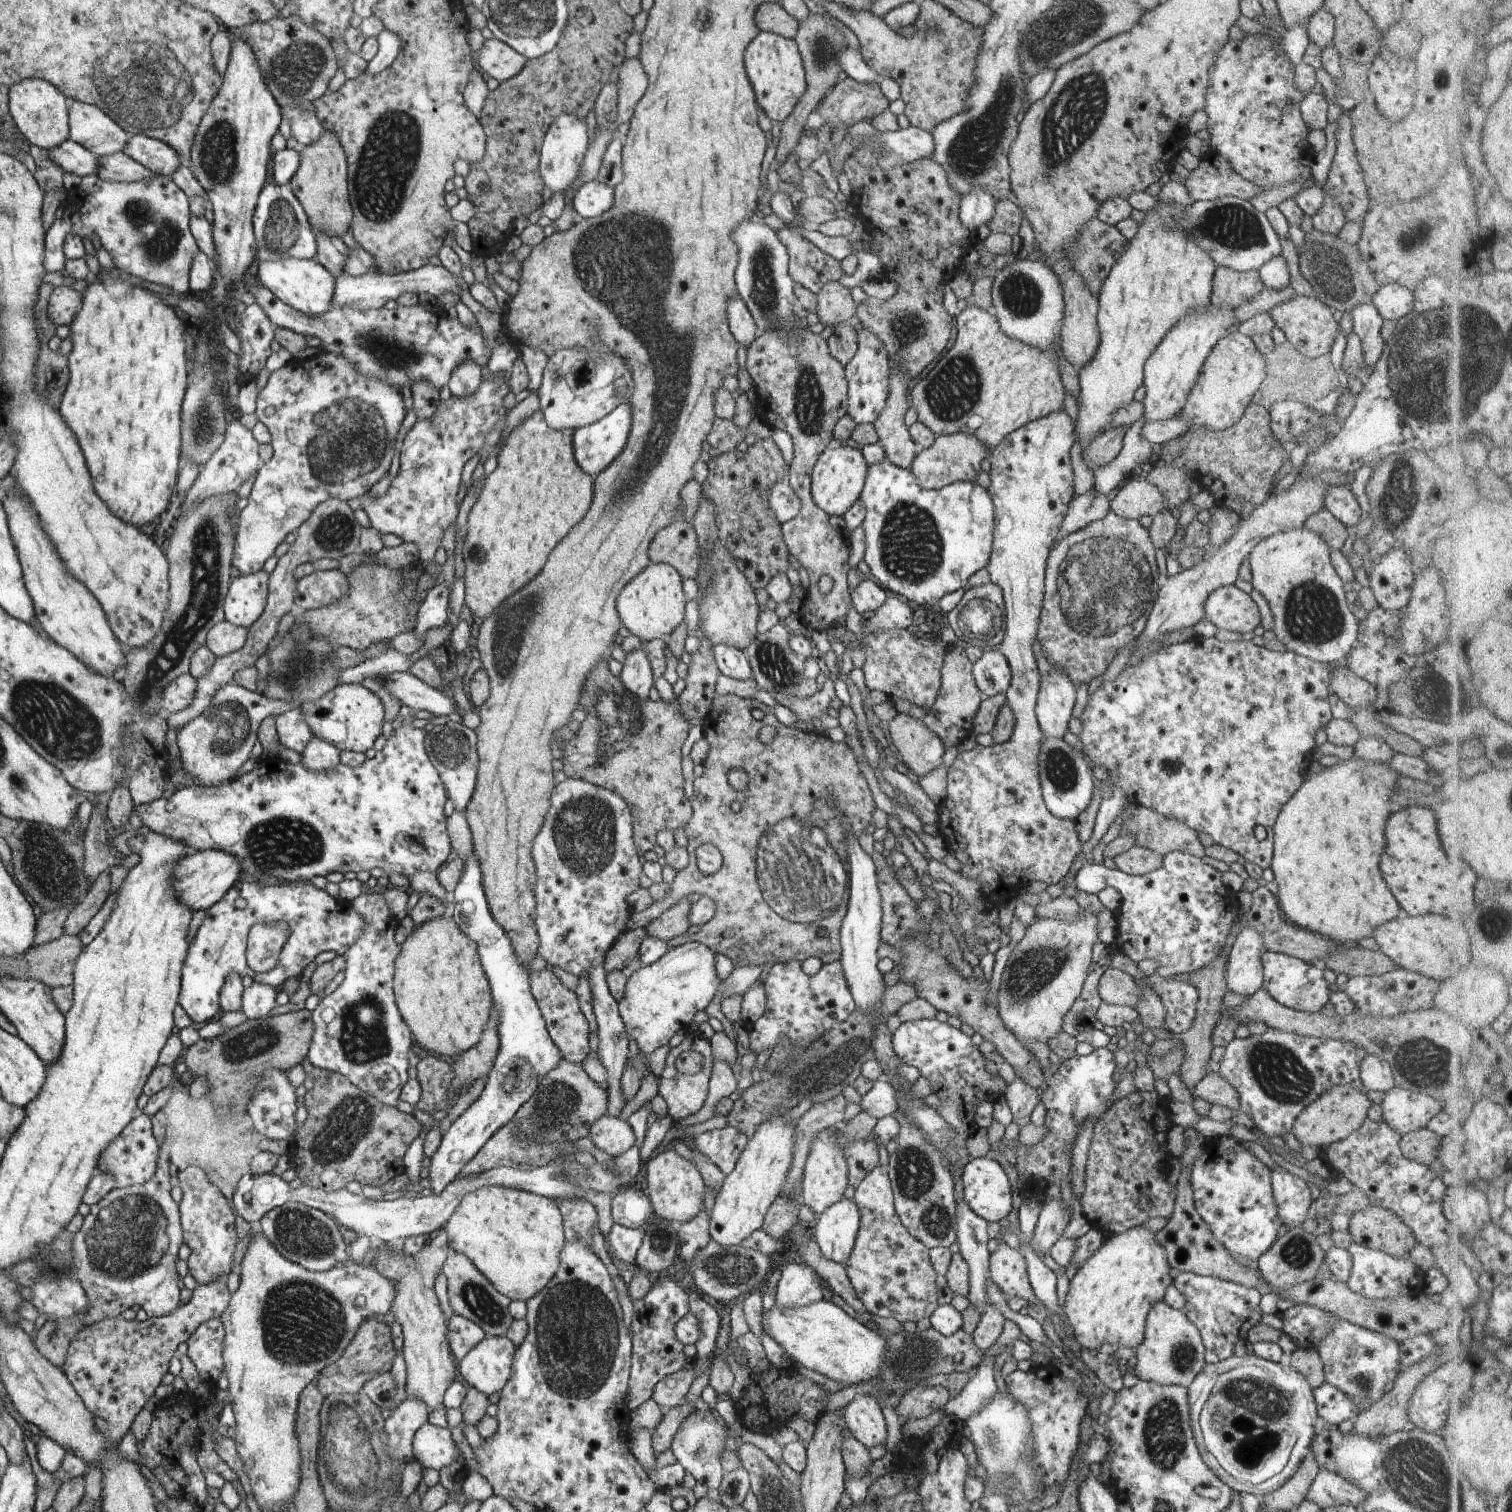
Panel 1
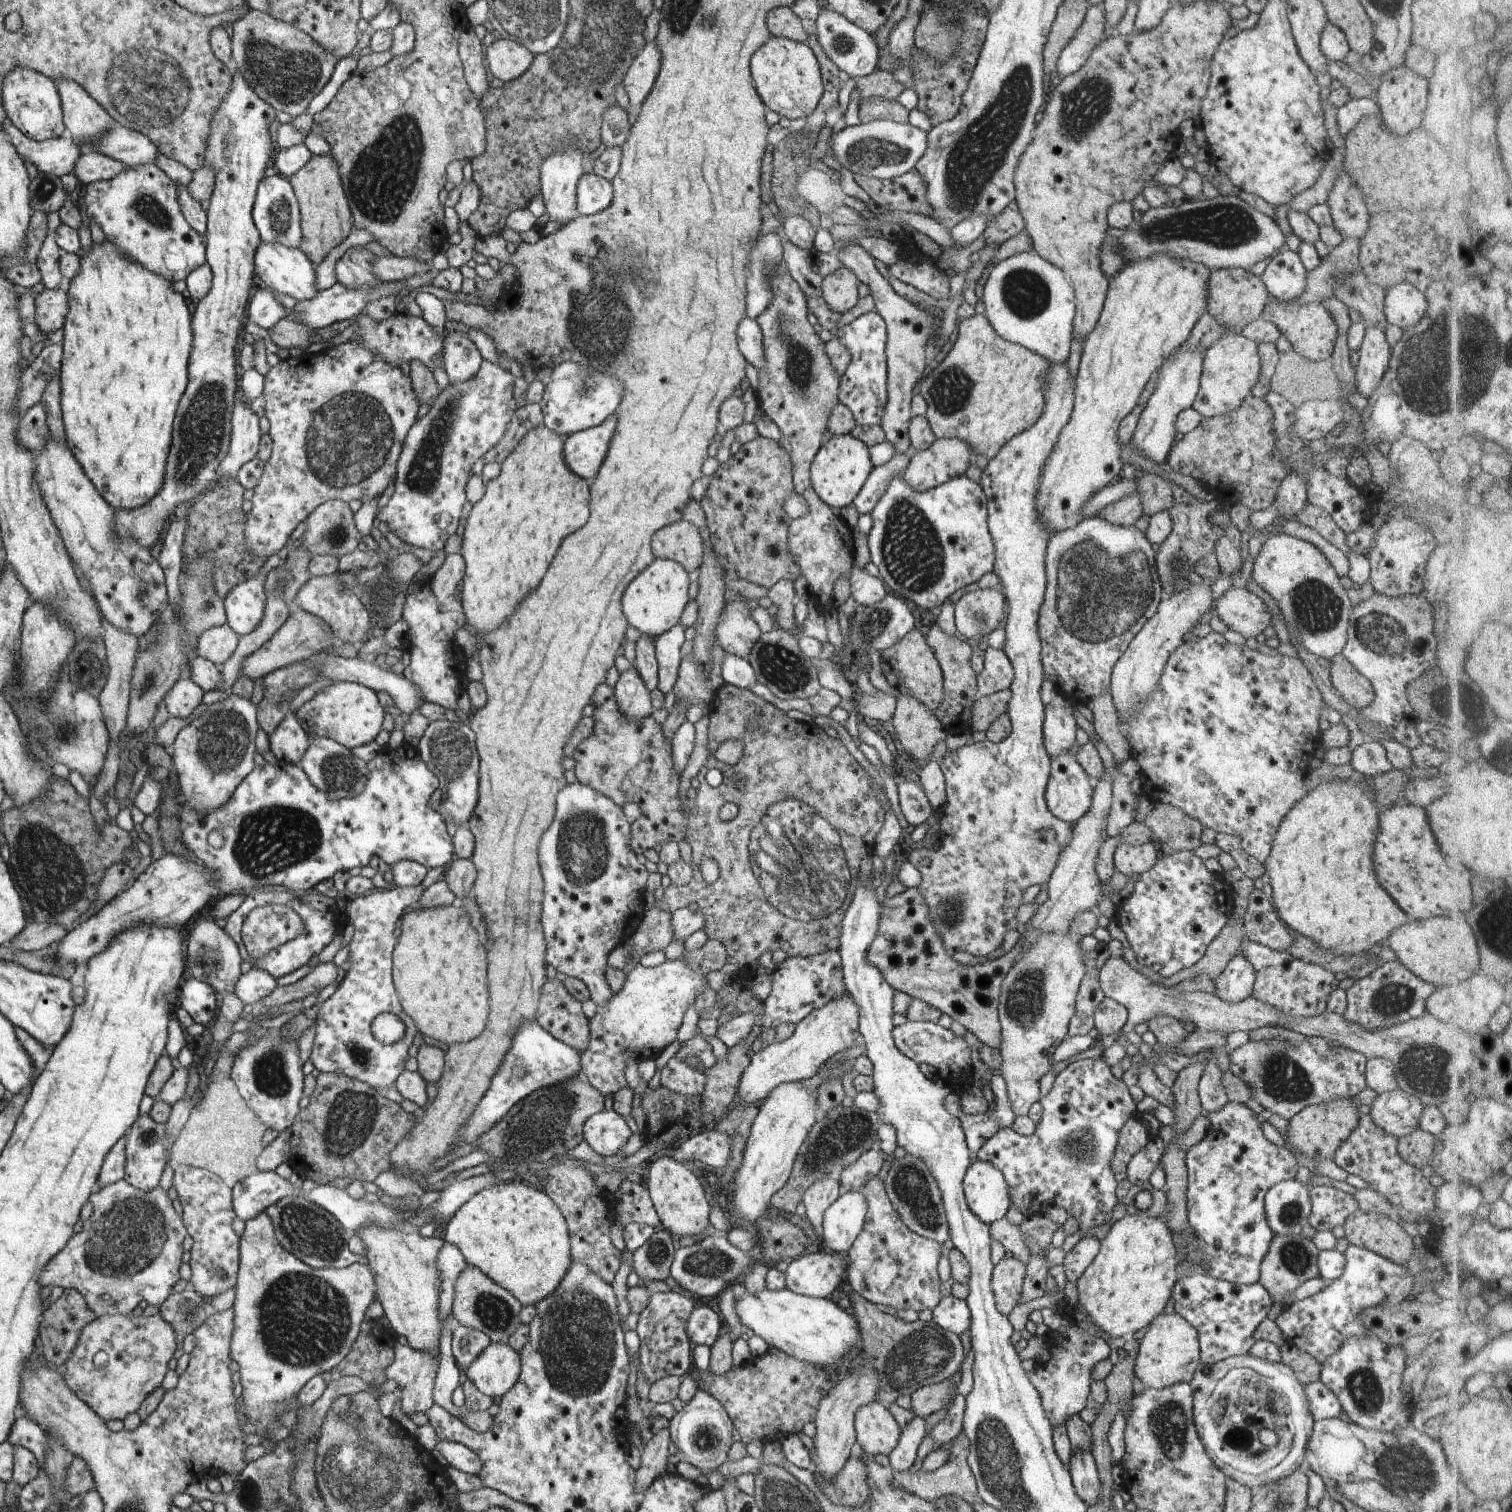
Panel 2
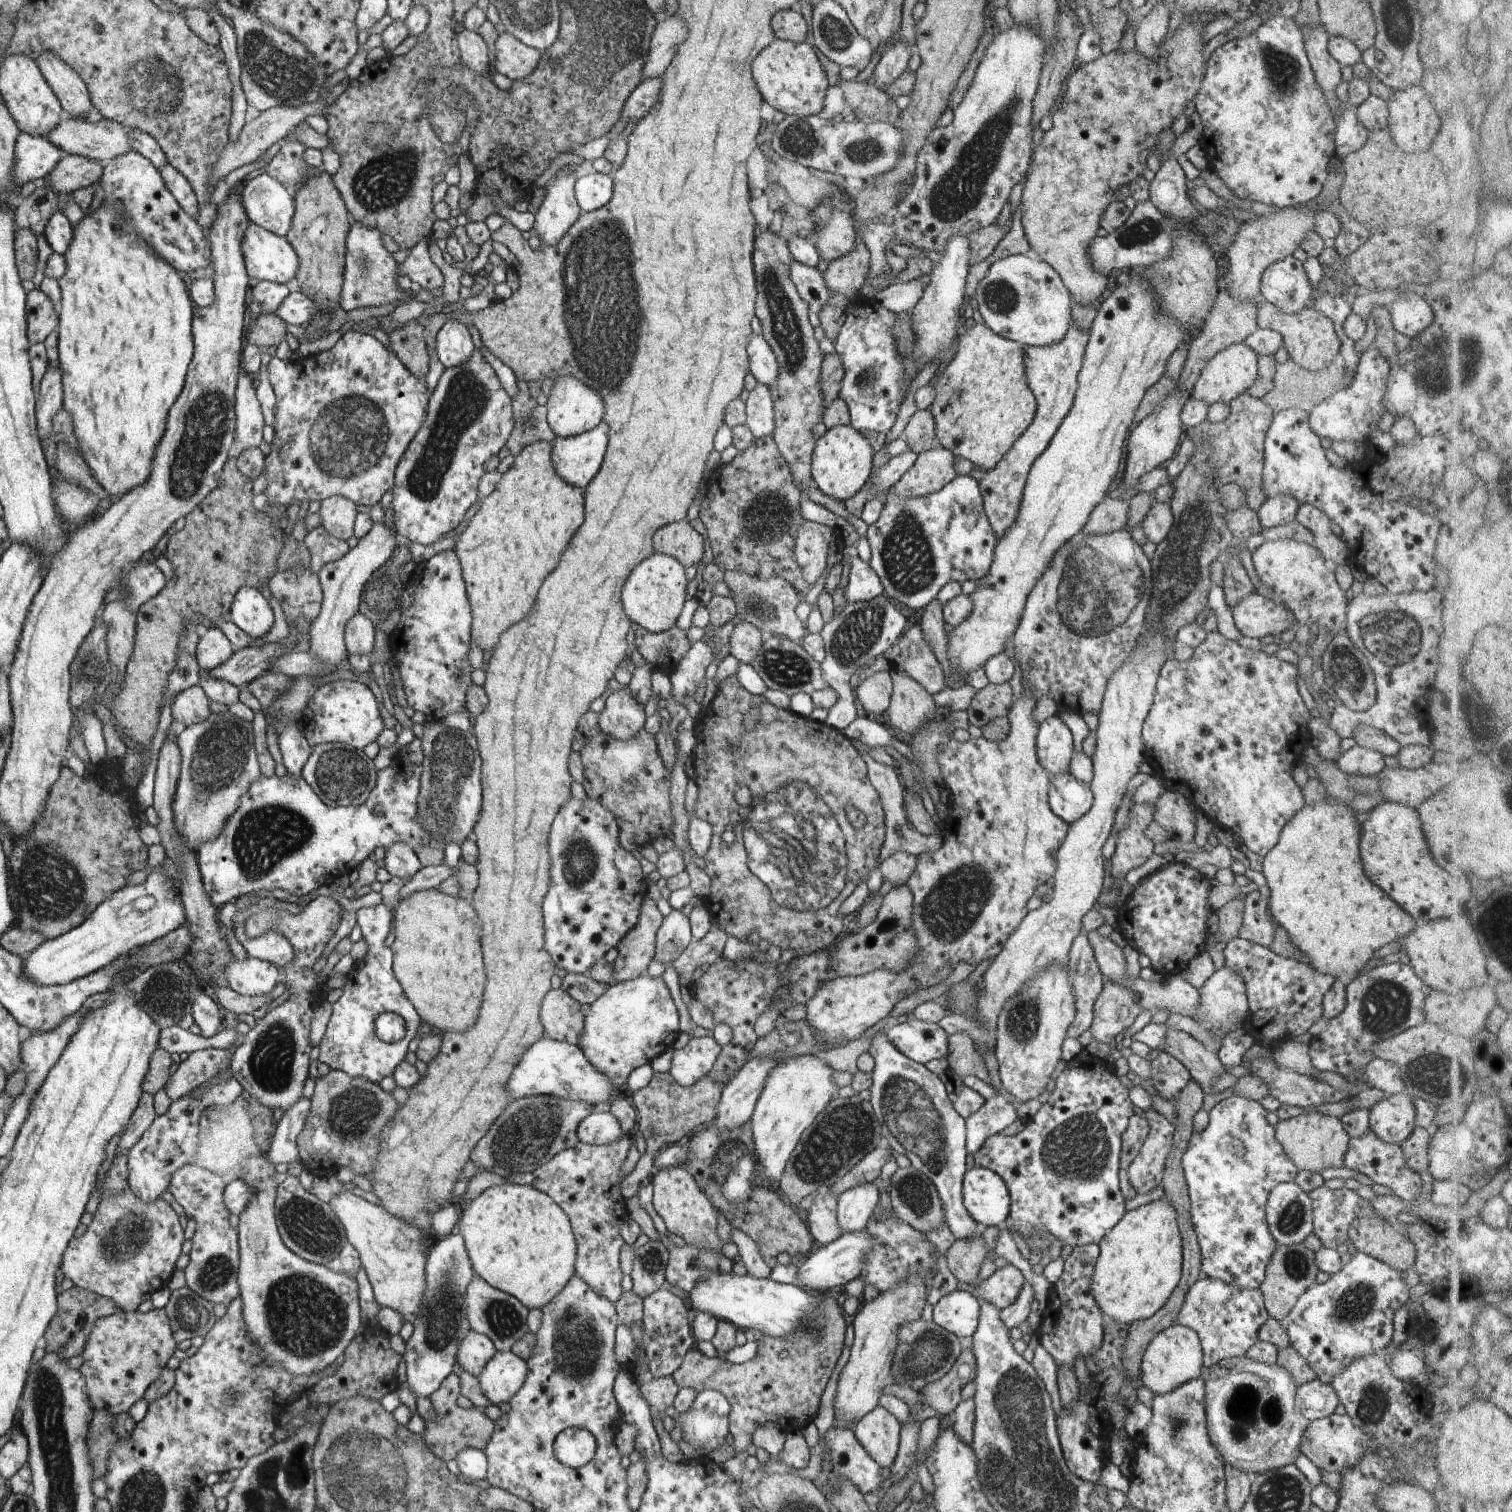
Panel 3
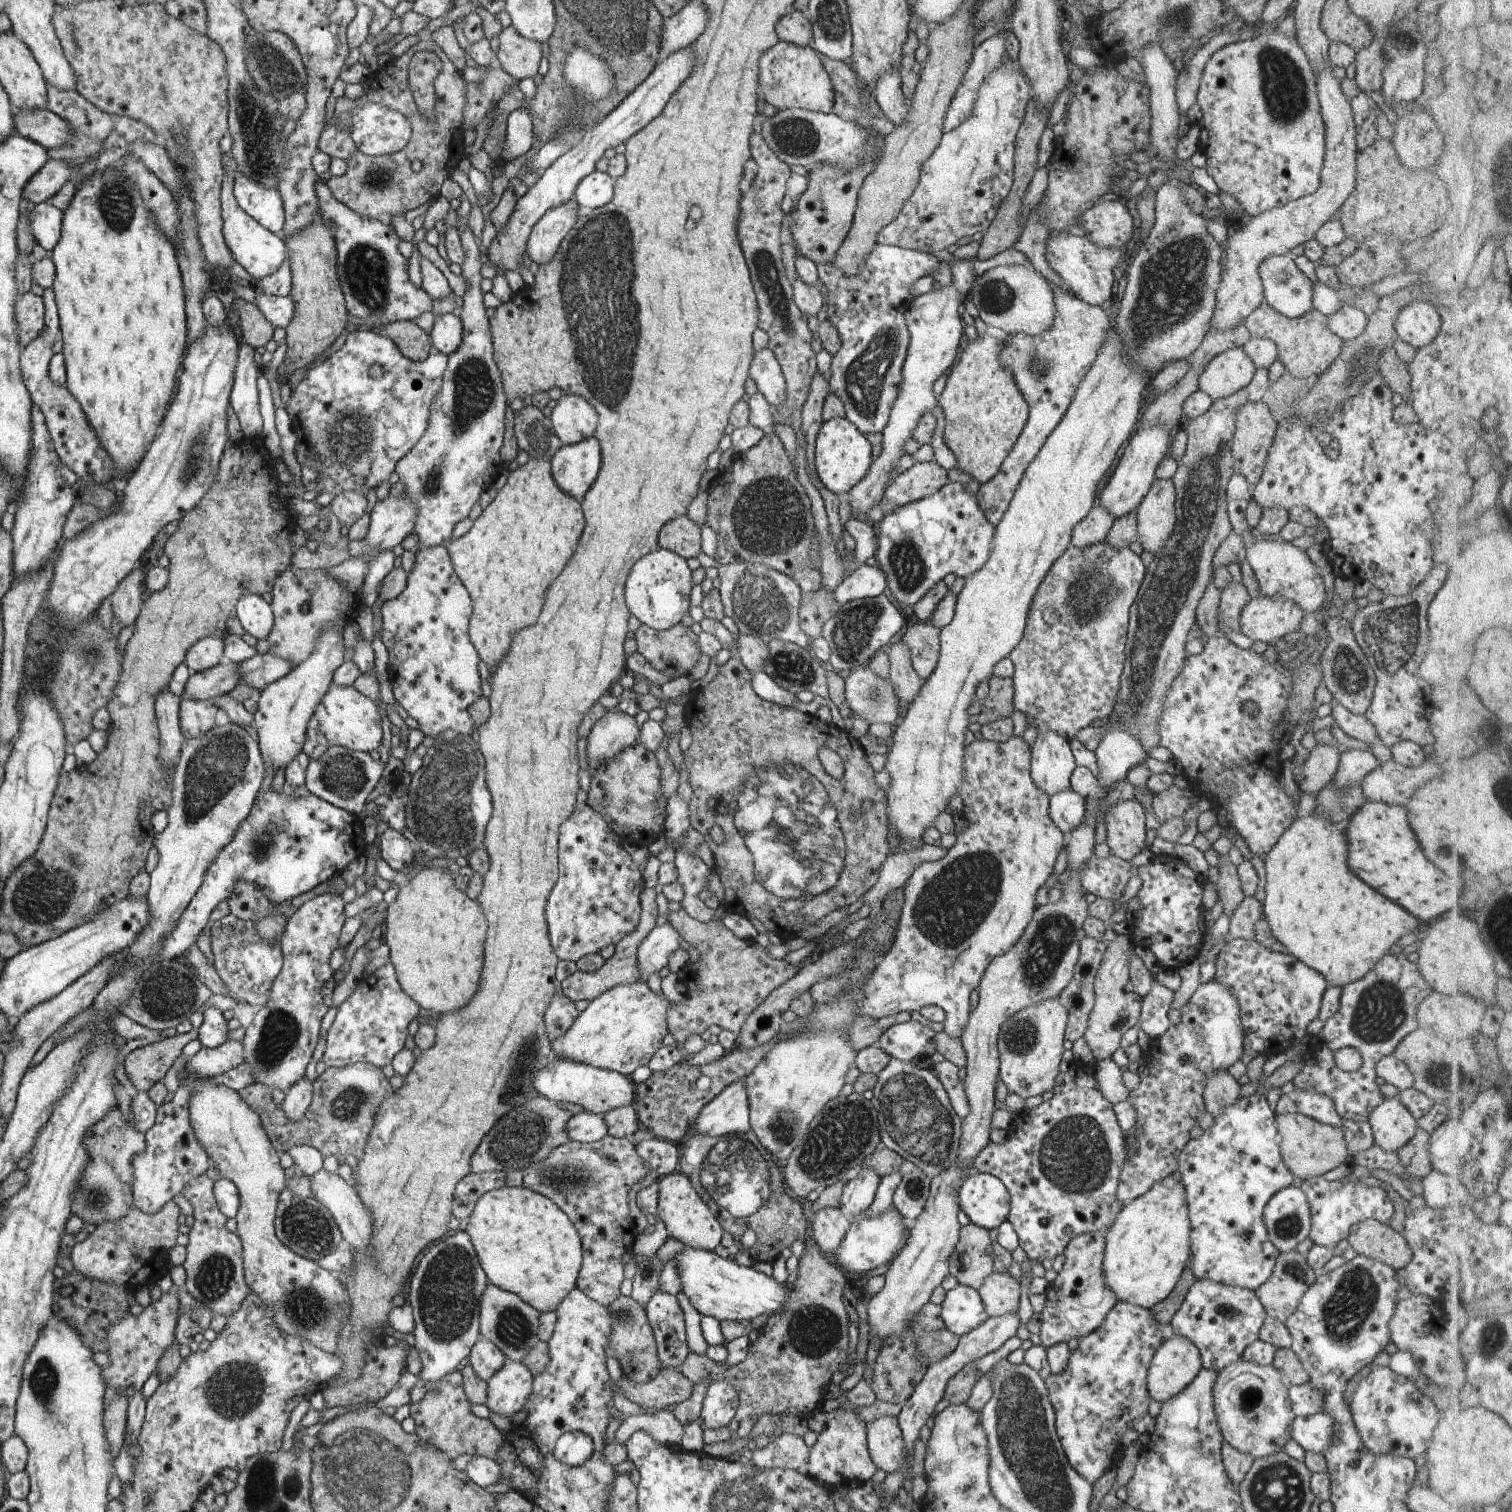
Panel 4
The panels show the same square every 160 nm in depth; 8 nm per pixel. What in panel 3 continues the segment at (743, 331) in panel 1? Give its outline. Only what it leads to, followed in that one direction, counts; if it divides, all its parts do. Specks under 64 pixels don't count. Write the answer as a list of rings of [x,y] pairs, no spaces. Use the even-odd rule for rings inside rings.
[[[753,334],[747,346],[749,356],[749,372],[754,375],[758,385],[769,389],[776,384],[779,375],[779,364],[763,335]]]

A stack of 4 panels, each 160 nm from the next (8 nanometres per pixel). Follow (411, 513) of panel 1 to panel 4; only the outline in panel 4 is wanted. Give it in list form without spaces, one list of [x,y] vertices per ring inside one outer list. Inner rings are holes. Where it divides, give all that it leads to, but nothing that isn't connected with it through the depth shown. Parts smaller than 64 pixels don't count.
[[[465,194],[461,196],[457,210],[459,231],[463,250],[466,252],[462,277],[466,282],[464,304],[460,319],[464,326],[462,344],[450,354],[443,387],[431,407],[431,423],[419,443],[396,466],[396,473],[405,485],[408,502],[416,504],[416,524],[413,533],[418,535],[423,547],[436,547],[450,534],[458,522],[470,514],[480,494],[490,486],[492,474],[503,468],[500,448],[504,442],[506,420],[506,396],[502,390],[499,366],[492,358],[490,311],[485,309],[481,289],[480,250],[478,242],[468,226],[471,204]]]

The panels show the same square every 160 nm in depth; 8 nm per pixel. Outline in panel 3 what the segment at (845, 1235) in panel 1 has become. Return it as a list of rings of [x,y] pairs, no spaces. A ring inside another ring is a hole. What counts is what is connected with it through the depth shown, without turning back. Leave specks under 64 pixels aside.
[[[862,1183],[837,1196],[837,1221],[843,1232],[867,1228],[878,1207],[878,1187]]]

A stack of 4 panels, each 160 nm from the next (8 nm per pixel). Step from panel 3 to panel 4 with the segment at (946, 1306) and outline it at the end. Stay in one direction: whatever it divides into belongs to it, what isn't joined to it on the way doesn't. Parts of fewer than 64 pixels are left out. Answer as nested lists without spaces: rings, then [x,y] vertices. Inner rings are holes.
[[[959,1285],[946,1294],[939,1314],[946,1329],[961,1337],[987,1320],[985,1306],[976,1290]]]

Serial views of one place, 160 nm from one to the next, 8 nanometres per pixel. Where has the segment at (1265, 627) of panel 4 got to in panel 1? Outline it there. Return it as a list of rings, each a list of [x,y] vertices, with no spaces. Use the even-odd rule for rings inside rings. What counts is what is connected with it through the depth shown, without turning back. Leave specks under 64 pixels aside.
[[[1235,585],[1220,587],[1205,602],[1205,618],[1217,628],[1230,632],[1252,632],[1260,625],[1260,612],[1254,600]]]

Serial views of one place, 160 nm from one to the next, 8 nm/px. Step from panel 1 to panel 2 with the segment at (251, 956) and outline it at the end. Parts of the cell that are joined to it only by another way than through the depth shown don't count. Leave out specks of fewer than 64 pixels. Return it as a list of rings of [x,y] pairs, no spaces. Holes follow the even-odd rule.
[[[269,904],[256,908],[242,928],[244,952],[261,959],[269,950],[305,933],[302,917],[286,905]]]

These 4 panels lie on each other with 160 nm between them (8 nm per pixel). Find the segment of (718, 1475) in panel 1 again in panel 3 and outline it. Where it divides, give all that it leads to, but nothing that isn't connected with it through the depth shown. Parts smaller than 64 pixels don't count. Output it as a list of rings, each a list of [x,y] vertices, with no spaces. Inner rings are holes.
[[[704,1389],[696,1395],[692,1408],[680,1414],[683,1439],[698,1450],[698,1446],[708,1452],[725,1444],[729,1433],[728,1399],[714,1389]]]

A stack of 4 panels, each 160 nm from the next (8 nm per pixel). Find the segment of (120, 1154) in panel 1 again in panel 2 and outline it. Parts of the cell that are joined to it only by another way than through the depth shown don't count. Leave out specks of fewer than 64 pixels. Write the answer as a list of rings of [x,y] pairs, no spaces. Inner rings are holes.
[[[144,1115],[137,1118],[137,1121],[128,1130],[127,1141],[125,1142],[125,1167],[123,1179],[132,1186],[148,1192],[154,1190],[160,1184],[160,1176],[164,1168],[170,1165],[169,1148],[165,1143],[165,1124],[156,1123],[152,1117]]]

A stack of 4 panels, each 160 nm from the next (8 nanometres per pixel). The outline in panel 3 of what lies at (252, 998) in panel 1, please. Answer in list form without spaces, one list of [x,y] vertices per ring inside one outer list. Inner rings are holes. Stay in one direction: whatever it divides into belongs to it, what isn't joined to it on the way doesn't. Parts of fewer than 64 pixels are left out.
[[[248,955],[244,960],[232,959],[224,981],[237,993],[251,997],[268,996],[282,978],[280,968],[275,963]]]

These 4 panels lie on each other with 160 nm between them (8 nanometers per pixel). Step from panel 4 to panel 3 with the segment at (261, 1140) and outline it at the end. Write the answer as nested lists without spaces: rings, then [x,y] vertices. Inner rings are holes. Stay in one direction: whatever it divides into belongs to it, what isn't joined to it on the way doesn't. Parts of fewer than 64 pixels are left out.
[[[262,1152],[253,1153],[252,1155],[246,1155],[241,1164],[241,1175],[238,1179],[242,1179],[254,1192],[249,1198],[246,1208],[239,1214],[239,1237],[240,1237],[240,1296],[243,1299],[243,1317],[247,1322],[247,1329],[255,1340],[257,1345],[261,1346],[261,1353],[265,1354],[265,1363],[271,1365],[282,1365],[289,1373],[293,1375],[312,1375],[323,1371],[329,1365],[334,1363],[334,1360],[344,1352],[344,1348],[350,1345],[350,1340],[354,1340],[354,1336],[357,1336],[356,1330],[360,1328],[360,1306],[358,1306],[358,1284],[354,1278],[350,1278],[350,1275],[344,1273],[336,1273],[332,1271],[328,1266],[313,1263],[307,1259],[303,1259],[300,1255],[293,1252],[284,1242],[283,1237],[279,1233],[278,1225],[278,1213],[275,1210],[275,1198],[276,1196],[276,1170],[274,1170],[273,1162],[269,1161],[266,1154]]]

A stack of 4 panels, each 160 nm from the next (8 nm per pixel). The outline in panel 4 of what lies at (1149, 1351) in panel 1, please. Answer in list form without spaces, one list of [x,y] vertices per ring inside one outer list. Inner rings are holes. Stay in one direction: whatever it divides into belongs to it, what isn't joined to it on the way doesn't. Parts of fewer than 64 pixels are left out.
[[[1170,1332],[1154,1352],[1147,1371],[1147,1390],[1150,1397],[1166,1402],[1179,1394],[1202,1369],[1201,1357],[1188,1338]]]

